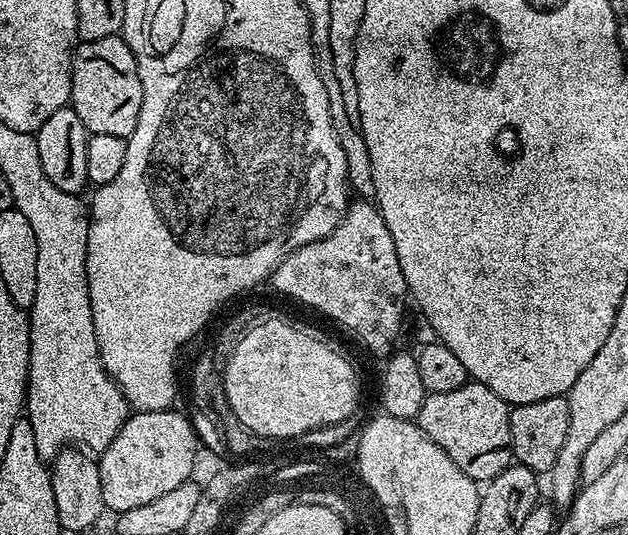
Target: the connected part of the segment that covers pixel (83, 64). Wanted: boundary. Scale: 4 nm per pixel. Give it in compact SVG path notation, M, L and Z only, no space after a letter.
M120 36L81 42L73 51L71 108L90 134L119 136L128 140L139 124L143 84L131 48Z

